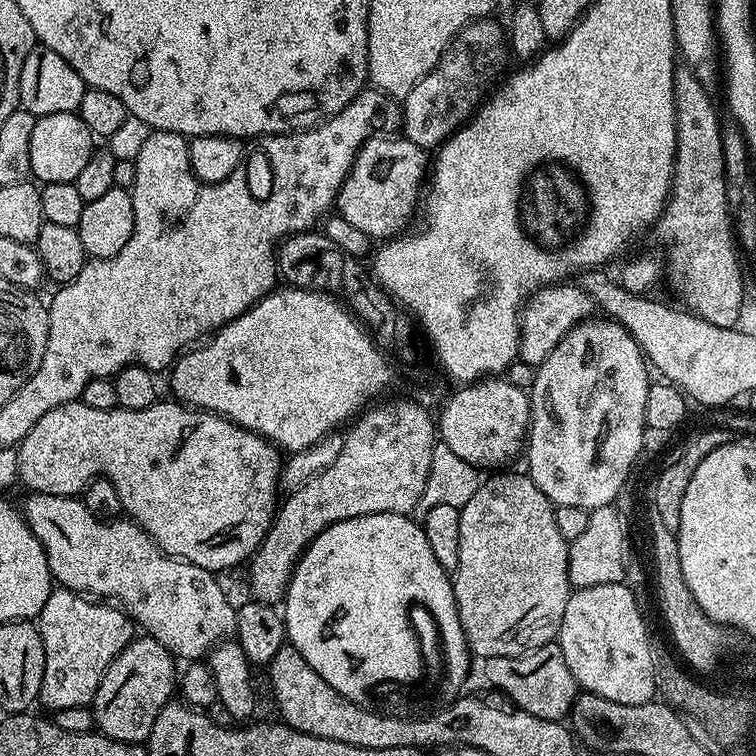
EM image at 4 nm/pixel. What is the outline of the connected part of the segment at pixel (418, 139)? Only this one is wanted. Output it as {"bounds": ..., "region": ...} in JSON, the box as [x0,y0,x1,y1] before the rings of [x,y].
{"bounds":[402,18,510,150],"region":[[[485,18],[467,24],[448,43],[434,70],[410,90],[402,102],[402,135],[405,140],[425,150],[436,150],[472,119],[490,89],[501,79],[504,63],[510,60],[505,29],[501,25],[499,28],[494,21]]]}

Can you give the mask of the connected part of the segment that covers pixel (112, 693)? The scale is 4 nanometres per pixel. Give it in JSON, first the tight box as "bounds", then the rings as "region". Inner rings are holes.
{"bounds":[92,635,178,745],"region":[[[137,635],[110,662],[102,682],[94,694],[92,719],[95,727],[111,740],[123,744],[143,745],[150,730],[154,730],[154,718],[165,708],[174,696],[174,685],[178,680],[177,661],[171,652],[154,637]]]}

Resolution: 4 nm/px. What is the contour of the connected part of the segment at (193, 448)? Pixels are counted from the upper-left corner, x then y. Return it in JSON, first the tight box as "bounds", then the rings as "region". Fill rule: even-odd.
{"bounds":[16,399,282,574],"region":[[[161,399],[157,403],[146,406],[146,410],[137,412],[119,406],[110,410],[94,410],[94,406],[86,406],[79,400],[72,400],[68,404],[50,410],[50,414],[42,414],[42,418],[34,422],[34,430],[30,430],[30,434],[26,434],[26,438],[18,445],[16,453],[18,476],[22,482],[24,479],[25,489],[55,496],[76,496],[83,493],[84,487],[97,476],[105,476],[110,482],[114,482],[114,490],[118,490],[121,509],[136,521],[140,529],[148,533],[148,537],[166,555],[174,556],[177,560],[185,560],[194,566],[202,566],[212,573],[222,574],[235,564],[243,565],[263,542],[264,535],[268,532],[268,527],[271,526],[278,511],[276,492],[278,493],[282,456],[275,444],[269,444],[257,432],[251,432],[242,426],[230,423],[225,416],[219,416],[217,412],[205,412],[198,408],[190,408],[175,399],[167,399]]]}

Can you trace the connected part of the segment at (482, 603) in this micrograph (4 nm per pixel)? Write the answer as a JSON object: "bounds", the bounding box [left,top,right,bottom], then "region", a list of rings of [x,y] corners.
{"bounds":[451,470,573,658],"region":[[[508,470],[501,471],[501,476],[494,476],[498,474],[492,474],[492,476],[485,479],[478,486],[478,490],[474,490],[474,498],[470,498],[470,502],[466,502],[466,506],[460,509],[460,521],[458,522],[458,566],[456,571],[451,573],[452,577],[452,589],[454,590],[454,602],[456,603],[456,609],[458,610],[458,618],[462,622],[462,630],[464,631],[464,637],[468,643],[468,651],[473,657],[480,656],[479,658],[487,658],[490,656],[524,656],[528,652],[533,652],[536,648],[541,648],[544,644],[551,644],[560,635],[560,627],[562,626],[562,614],[566,614],[566,602],[570,593],[573,591],[571,582],[568,580],[568,546],[569,541],[562,538],[562,534],[558,531],[558,522],[556,521],[556,508],[551,500],[546,498],[546,494],[542,494],[542,490],[538,490],[536,483],[532,481],[531,476],[520,472],[506,472]]]}

